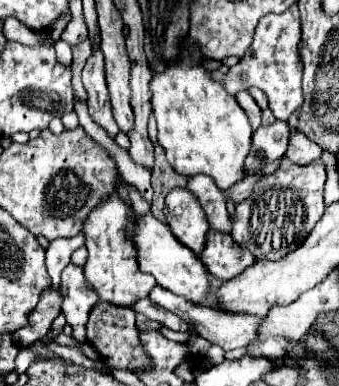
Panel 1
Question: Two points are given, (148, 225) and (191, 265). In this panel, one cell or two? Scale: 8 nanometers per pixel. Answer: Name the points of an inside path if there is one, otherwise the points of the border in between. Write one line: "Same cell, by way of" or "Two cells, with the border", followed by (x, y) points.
Same cell, by way of (162, 245)

